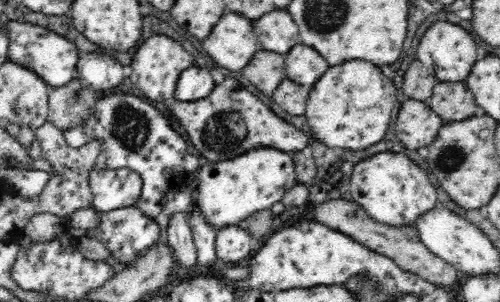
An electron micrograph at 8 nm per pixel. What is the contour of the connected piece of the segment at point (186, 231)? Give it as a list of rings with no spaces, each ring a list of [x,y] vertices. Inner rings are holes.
[[[173,212],[168,218],[167,245],[173,249],[177,257],[177,264],[181,267],[196,265],[199,261],[186,213]]]

